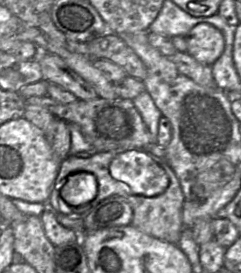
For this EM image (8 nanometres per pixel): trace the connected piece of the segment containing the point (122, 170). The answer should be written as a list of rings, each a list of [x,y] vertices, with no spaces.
[[[144,150],[118,153],[109,165],[111,176],[127,184],[133,194],[154,197],[169,186],[169,178],[162,167]]]

